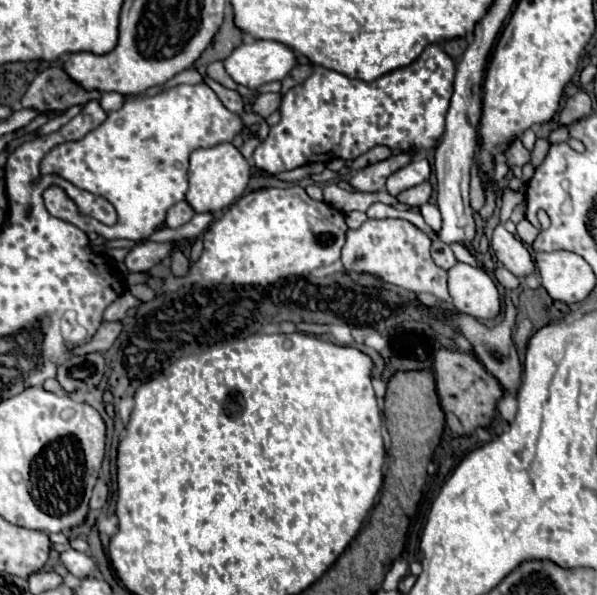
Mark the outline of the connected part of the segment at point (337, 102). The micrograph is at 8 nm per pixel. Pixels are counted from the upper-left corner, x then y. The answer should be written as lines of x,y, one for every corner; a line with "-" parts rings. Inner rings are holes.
430,45
430,49
426,49
412,65
394,69
372,83
350,79
338,71
318,65
304,83
292,87
284,95
282,119
278,125
270,127
268,139
256,147
254,165
274,175
282,171
292,171
308,163
328,163
332,157
354,161
374,145
386,145
392,151
404,151
410,147
430,149
444,133
444,117
450,105
454,71
454,61
438,45

